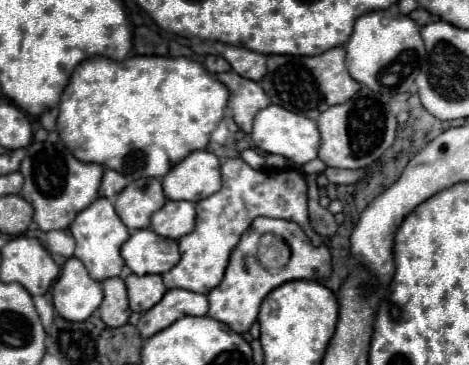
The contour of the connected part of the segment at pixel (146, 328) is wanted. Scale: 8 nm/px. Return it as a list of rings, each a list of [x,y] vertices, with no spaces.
[[[167,290],[161,302],[141,316],[137,328],[143,338],[149,338],[159,330],[171,326],[181,316],[205,316],[207,308],[207,296],[203,294],[189,290]]]

